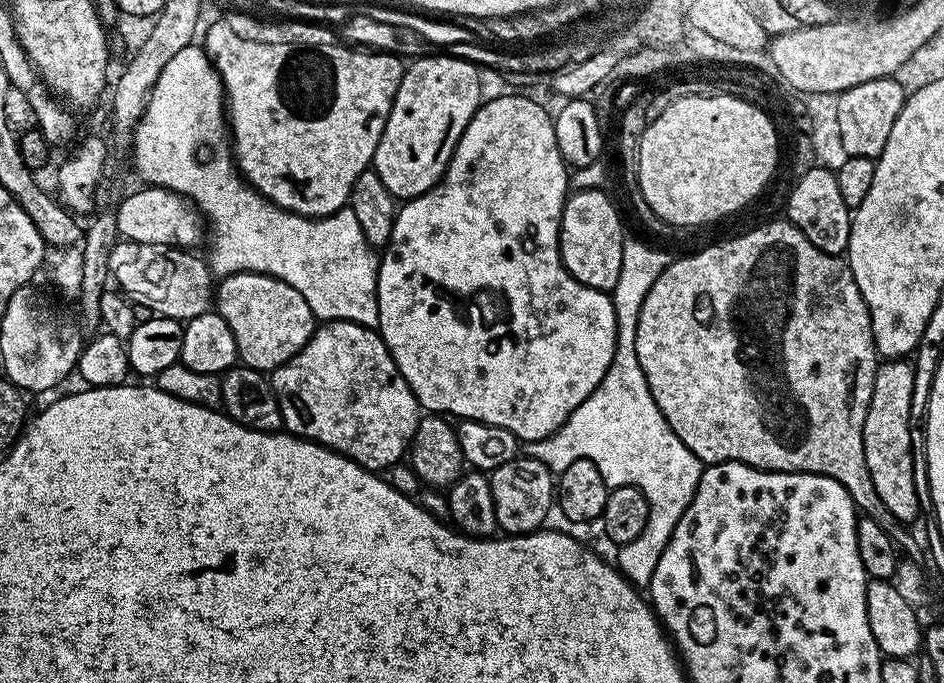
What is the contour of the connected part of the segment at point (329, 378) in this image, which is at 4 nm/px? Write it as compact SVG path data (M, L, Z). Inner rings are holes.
M333 320L317 327L308 344L294 358L270 373L272 389L282 410L284 428L293 436L313 440L338 454L361 464L369 472L379 473L400 459L405 459L422 417L416 395L398 370L390 350L384 345L379 331L363 328L361 324Z

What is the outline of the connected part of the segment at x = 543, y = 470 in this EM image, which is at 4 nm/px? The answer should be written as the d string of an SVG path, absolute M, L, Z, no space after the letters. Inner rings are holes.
M519 456L498 470L489 473L493 504L499 531L505 535L522 536L526 533L539 531L545 524L550 508L554 506L556 498L556 480L554 474L543 462L529 456Z

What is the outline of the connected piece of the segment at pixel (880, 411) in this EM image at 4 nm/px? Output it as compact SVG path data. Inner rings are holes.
M888 358L877 367L874 378L874 390L870 398L870 406L864 423L864 453L866 466L870 470L870 478L874 478L874 490L878 490L878 498L886 502L886 510L894 514L903 524L911 525L912 520L921 519L922 513L918 502L918 490L914 490L914 462L912 453L912 395L916 392L917 365L908 358Z

